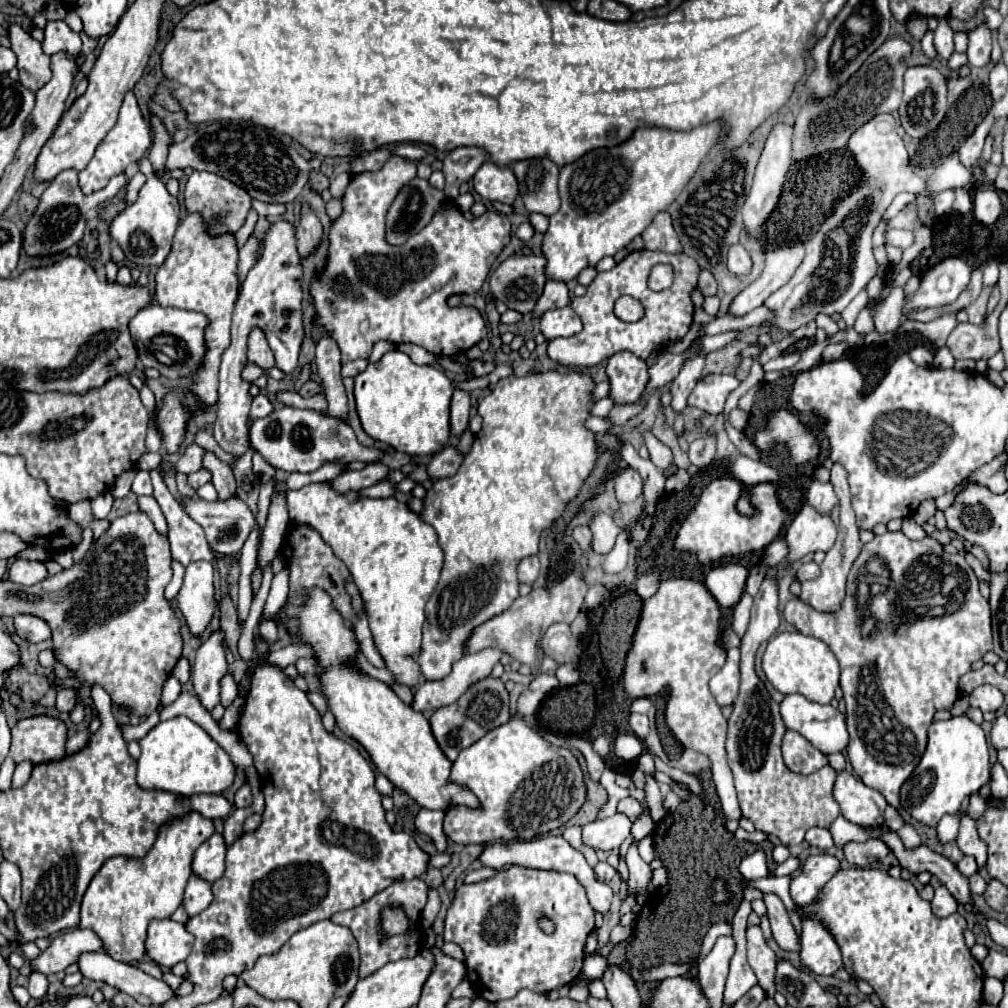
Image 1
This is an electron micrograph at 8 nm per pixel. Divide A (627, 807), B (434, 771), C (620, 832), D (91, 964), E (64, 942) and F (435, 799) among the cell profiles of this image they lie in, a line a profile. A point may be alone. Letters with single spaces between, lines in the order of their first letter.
A
B F
C
D
E

